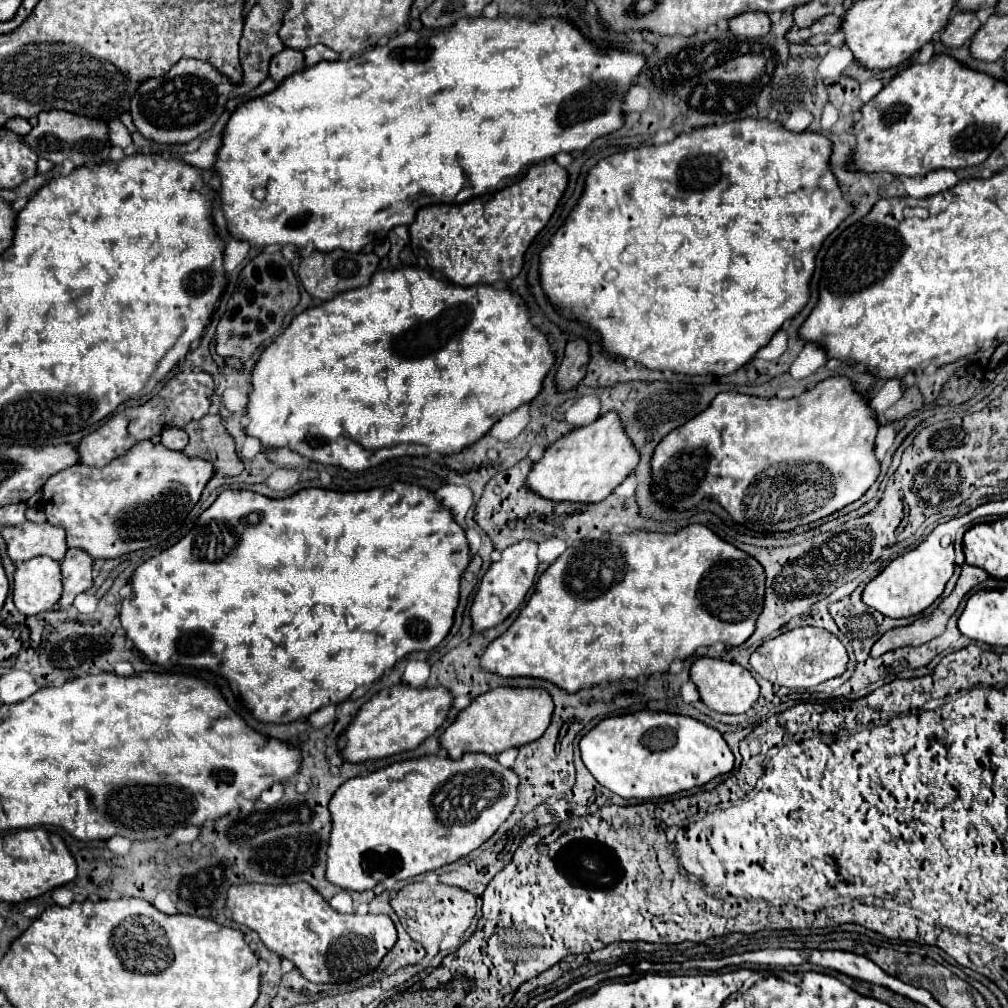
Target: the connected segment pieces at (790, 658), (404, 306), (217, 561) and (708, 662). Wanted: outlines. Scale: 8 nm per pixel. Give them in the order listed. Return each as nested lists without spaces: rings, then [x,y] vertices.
[[[803,626],[779,634],[777,638],[765,640],[753,654],[749,664],[753,670],[775,686],[785,686],[791,690],[805,690],[817,684],[823,684],[831,678],[841,676],[847,670],[847,650],[837,636],[827,630],[819,630],[813,626]]]
[[[403,266],[393,272],[375,272],[371,282],[363,288],[355,288],[349,292],[337,294],[333,300],[323,302],[321,306],[309,308],[293,318],[289,328],[273,342],[269,344],[259,362],[253,370],[253,390],[249,394],[247,404],[247,416],[249,424],[245,426],[245,432],[249,436],[255,436],[261,440],[261,444],[273,446],[273,448],[289,448],[293,452],[299,452],[301,456],[307,456],[309,460],[315,460],[319,464],[333,464],[343,466],[349,472],[365,470],[371,466],[377,466],[389,458],[397,456],[429,456],[433,452],[439,454],[455,454],[483,436],[489,434],[489,430],[509,412],[517,410],[523,404],[533,402],[541,390],[543,380],[549,374],[549,370],[555,364],[555,354],[551,352],[551,346],[547,342],[547,336],[539,332],[529,322],[529,308],[525,300],[511,290],[495,290],[491,286],[479,284],[477,294],[475,286],[463,288],[457,284],[451,284],[447,280],[433,278],[427,270]]]
[[[395,482],[387,488],[373,488],[373,490],[367,490],[367,492],[333,492],[333,490],[323,490],[323,488],[303,488],[299,490],[297,494],[289,496],[289,498],[267,498],[267,496],[261,496],[261,494],[255,494],[255,492],[249,492],[249,490],[225,490],[219,494],[219,498],[197,518],[197,524],[195,528],[185,536],[181,538],[175,546],[163,550],[159,556],[155,558],[149,558],[147,562],[143,562],[133,578],[131,578],[131,586],[133,586],[133,596],[125,598],[123,600],[123,608],[121,608],[121,626],[127,630],[127,638],[133,640],[135,648],[151,662],[157,662],[161,666],[171,666],[175,664],[181,664],[181,666],[195,666],[195,668],[209,668],[221,676],[225,676],[229,680],[229,684],[233,686],[233,690],[237,690],[238,696],[243,696],[245,704],[249,708],[252,716],[255,716],[257,720],[261,722],[293,722],[293,720],[303,720],[307,718],[311,712],[327,706],[327,704],[341,704],[345,702],[355,688],[359,686],[369,686],[373,684],[375,680],[379,680],[383,676],[385,670],[393,668],[395,662],[399,658],[405,658],[407,654],[411,652],[429,652],[433,650],[437,644],[441,644],[441,640],[449,634],[451,626],[453,626],[453,618],[455,618],[455,610],[459,606],[459,582],[461,582],[461,574],[465,572],[465,568],[469,566],[471,562],[471,548],[469,548],[469,542],[467,542],[467,536],[465,536],[465,530],[457,524],[453,512],[449,508],[443,508],[441,500],[427,488],[418,486],[417,484],[409,484],[407,482]]]
[[[697,658],[691,666],[691,680],[695,682],[701,700],[713,712],[723,714],[743,714],[747,712],[759,698],[759,684],[751,676],[751,672],[735,662],[725,662],[721,658]]]

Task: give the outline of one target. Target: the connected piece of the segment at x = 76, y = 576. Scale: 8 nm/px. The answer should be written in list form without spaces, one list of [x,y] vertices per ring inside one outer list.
[[[69,548],[65,560],[61,562],[63,570],[63,598],[59,600],[61,608],[69,608],[77,594],[87,592],[93,586],[93,558],[81,548]]]

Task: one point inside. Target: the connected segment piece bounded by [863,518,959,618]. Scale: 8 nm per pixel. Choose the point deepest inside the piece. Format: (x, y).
(912, 582)

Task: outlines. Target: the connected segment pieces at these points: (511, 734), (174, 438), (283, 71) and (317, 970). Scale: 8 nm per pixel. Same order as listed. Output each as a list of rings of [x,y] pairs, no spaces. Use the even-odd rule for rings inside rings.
[[[495,688],[477,696],[457,720],[441,736],[441,746],[451,758],[461,758],[467,752],[501,754],[509,748],[519,748],[543,736],[551,724],[555,704],[545,688]]]
[[[169,428],[161,434],[161,444],[167,446],[169,450],[183,450],[189,442],[189,436],[181,428]]]
[[[285,48],[283,52],[275,54],[275,58],[271,58],[269,64],[269,76],[275,82],[283,82],[287,76],[301,72],[305,68],[303,64],[303,52],[301,50],[293,50],[293,48]]]
[[[307,882],[231,886],[227,906],[233,922],[255,930],[269,950],[291,960],[315,984],[351,984],[371,974],[397,942],[397,930],[389,916],[341,914]]]

